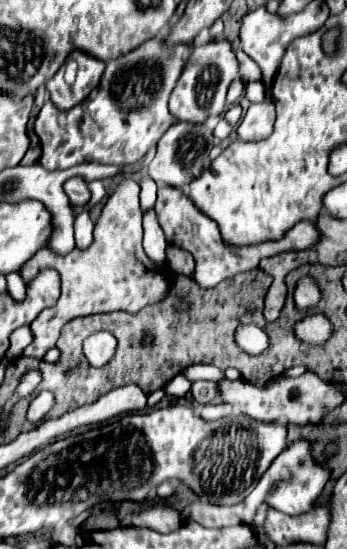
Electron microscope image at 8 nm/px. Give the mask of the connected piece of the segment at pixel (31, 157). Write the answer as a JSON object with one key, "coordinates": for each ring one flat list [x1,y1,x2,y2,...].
{"coordinates":[[30,127,30,149,28,149,28,153,24,155,24,159,22,159,22,165,32,165,32,163,36,163,38,159,40,159,40,155,42,155,42,149,40,149,40,141,38,141,38,137,34,135,34,131,32,131,32,127]]}

